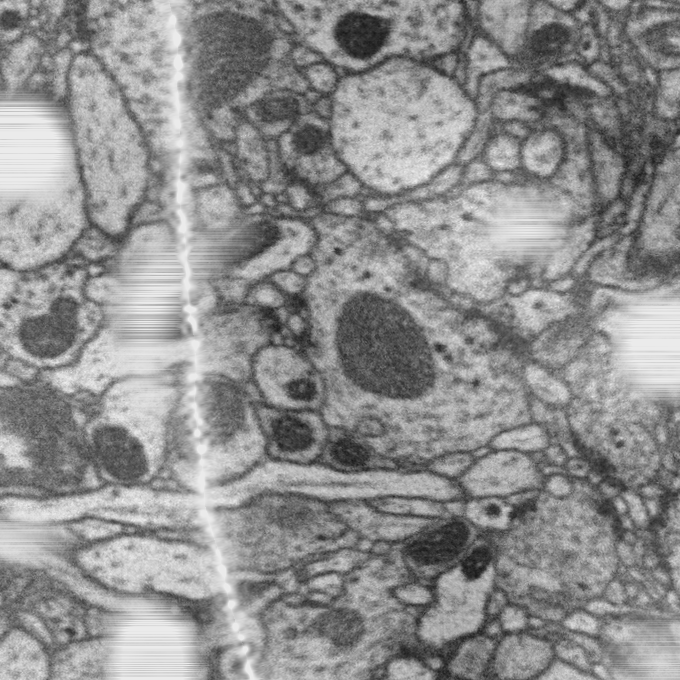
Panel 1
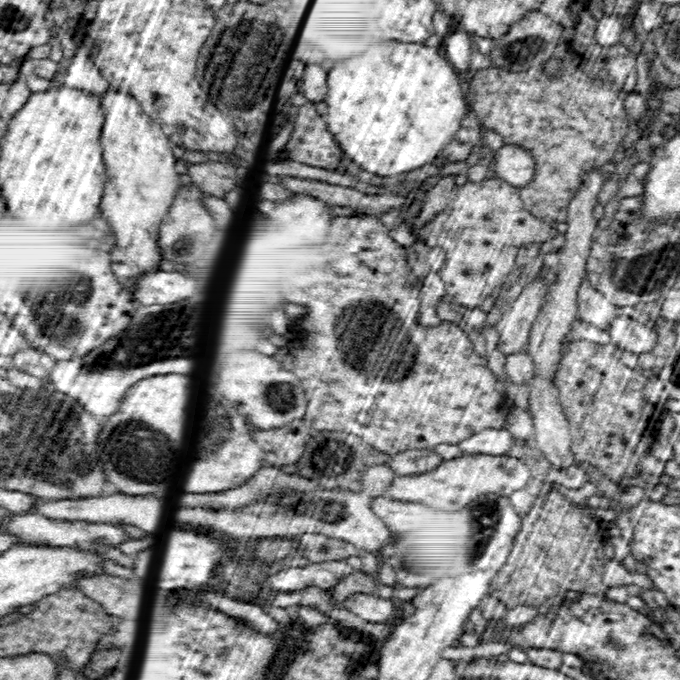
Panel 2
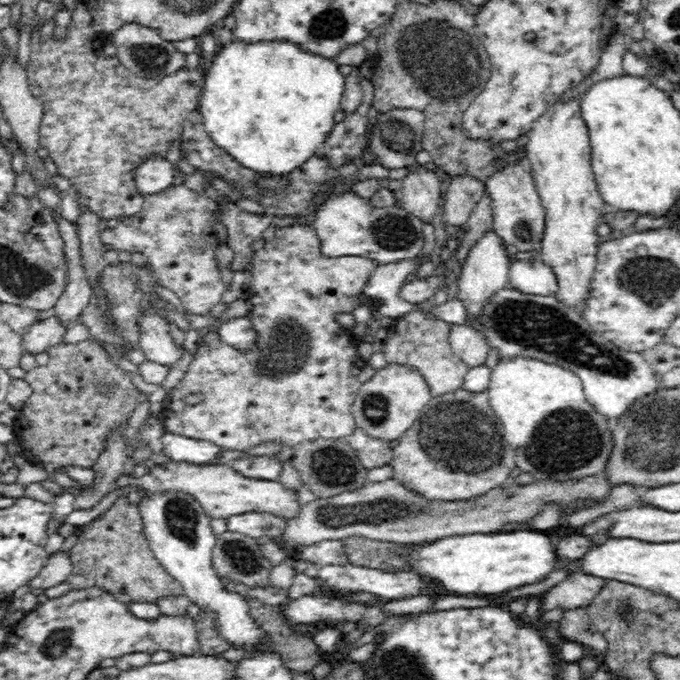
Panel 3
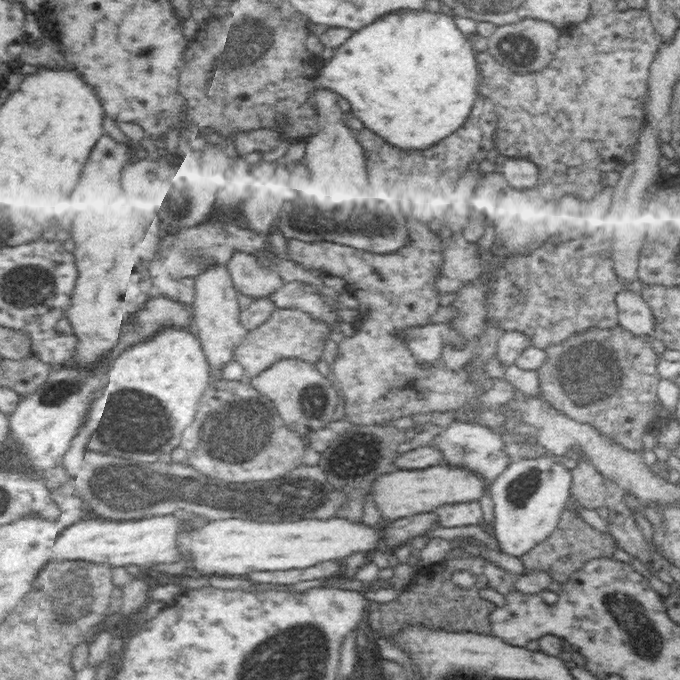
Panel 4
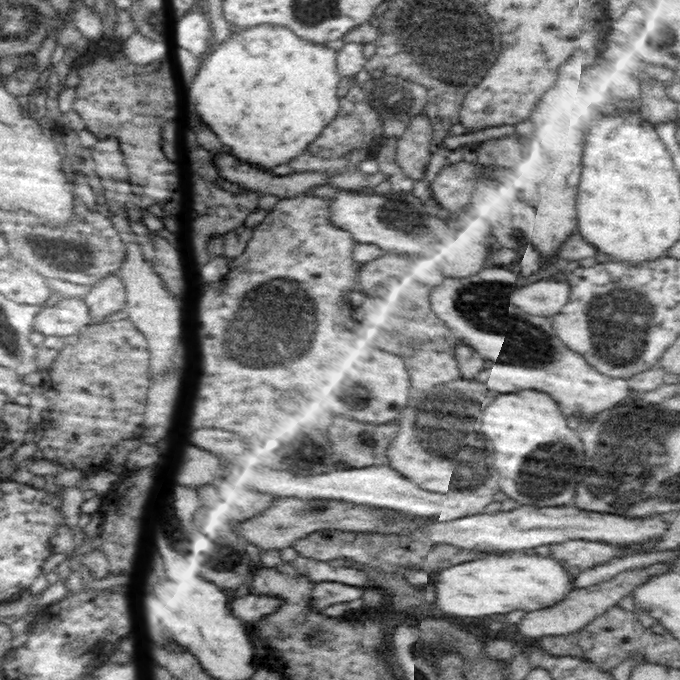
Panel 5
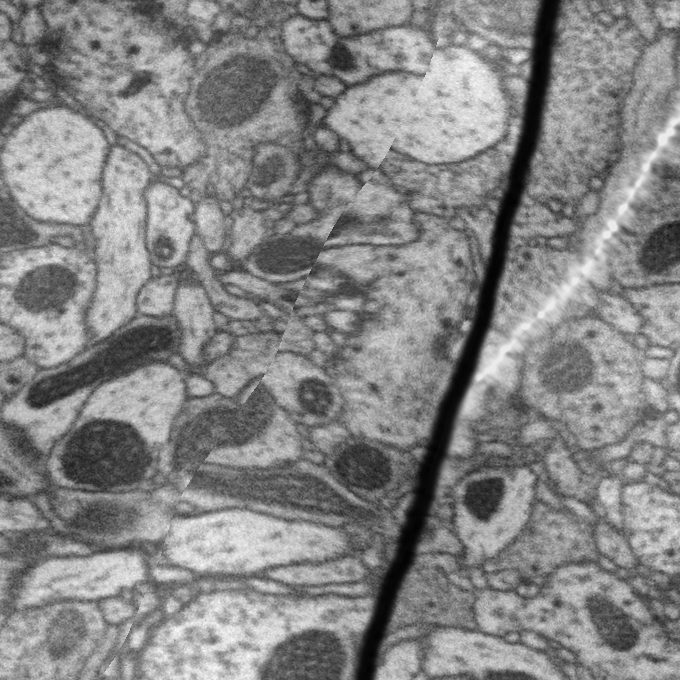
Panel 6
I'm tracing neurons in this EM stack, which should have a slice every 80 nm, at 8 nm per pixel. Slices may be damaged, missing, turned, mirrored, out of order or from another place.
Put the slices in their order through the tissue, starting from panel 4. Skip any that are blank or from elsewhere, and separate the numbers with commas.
4, 6, 3, 2, 5, 1

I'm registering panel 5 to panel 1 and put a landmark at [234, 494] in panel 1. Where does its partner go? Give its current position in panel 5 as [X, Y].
[427, 502]

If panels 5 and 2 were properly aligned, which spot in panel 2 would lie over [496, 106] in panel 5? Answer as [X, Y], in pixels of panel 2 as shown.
[200, 134]

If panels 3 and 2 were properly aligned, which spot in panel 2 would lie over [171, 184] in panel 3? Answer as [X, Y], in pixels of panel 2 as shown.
[495, 180]

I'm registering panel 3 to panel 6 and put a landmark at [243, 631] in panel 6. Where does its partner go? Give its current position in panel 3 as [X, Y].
[464, 644]

